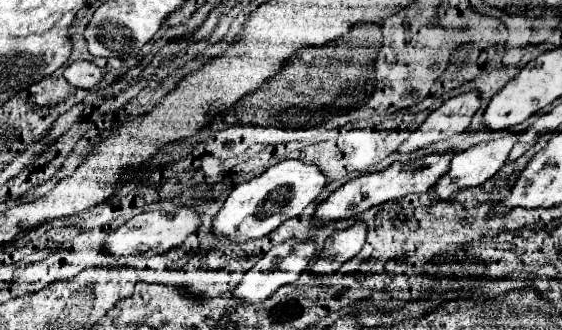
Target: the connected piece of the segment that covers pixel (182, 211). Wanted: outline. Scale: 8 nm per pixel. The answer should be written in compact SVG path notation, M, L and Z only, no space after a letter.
M177 205L175 213L145 211L145 213L139 213L137 217L133 217L131 221L127 221L125 225L121 225L117 231L113 231L105 239L105 249L109 253L113 253L115 257L141 255L141 253L145 253L145 255L165 253L173 247L179 247L191 233L195 233L195 229L199 229L199 225L201 225L201 217L199 217L199 211L195 207Z

